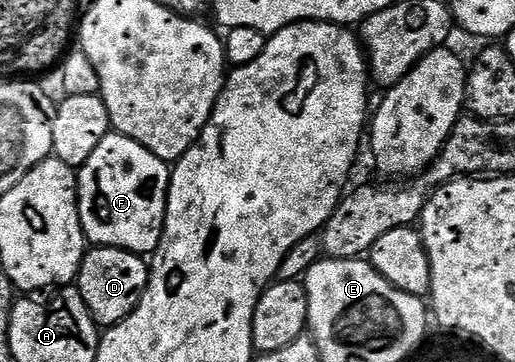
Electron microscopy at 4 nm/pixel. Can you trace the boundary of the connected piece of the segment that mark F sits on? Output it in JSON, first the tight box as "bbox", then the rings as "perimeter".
{"bbox":[77,133,171,256],"perimeter":[[[117,133],[106,135],[77,172],[78,212],[87,244],[153,256],[162,240],[171,170],[171,164],[144,149],[140,141]]]}

